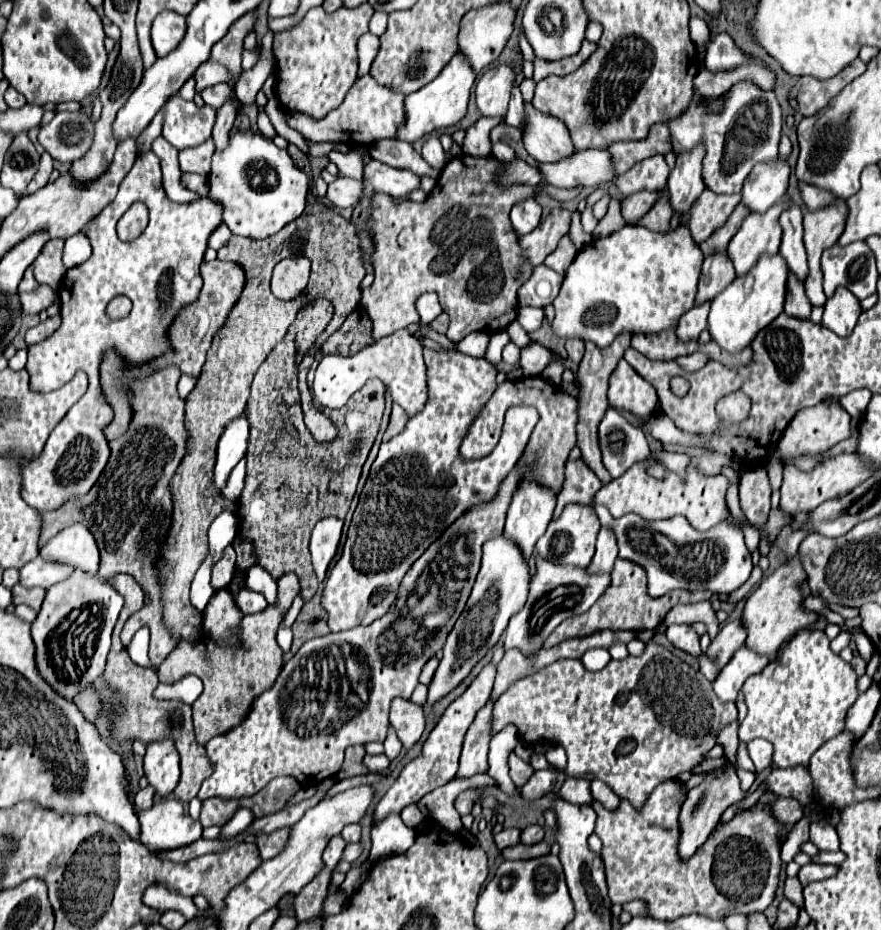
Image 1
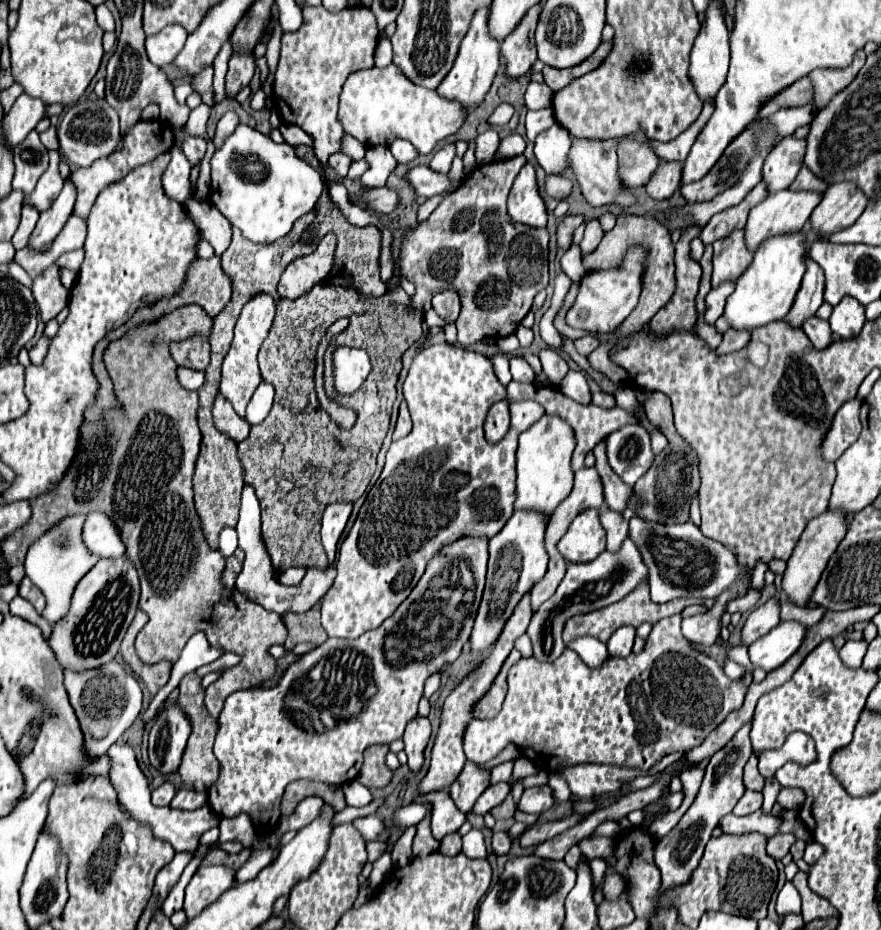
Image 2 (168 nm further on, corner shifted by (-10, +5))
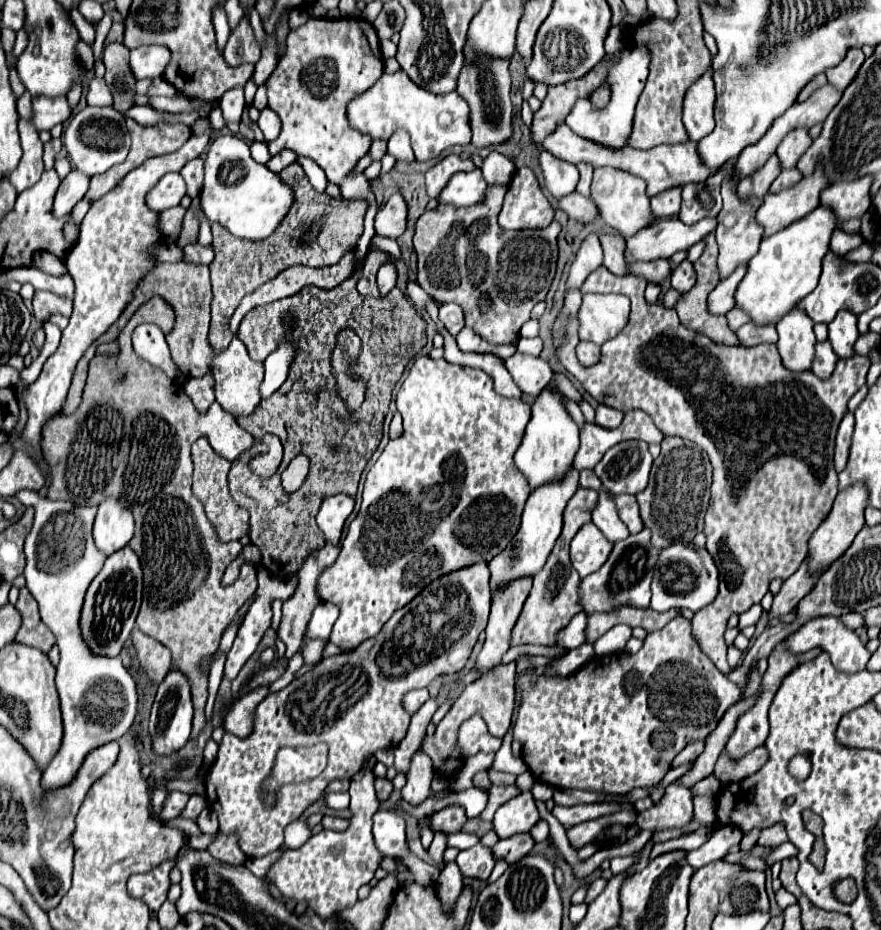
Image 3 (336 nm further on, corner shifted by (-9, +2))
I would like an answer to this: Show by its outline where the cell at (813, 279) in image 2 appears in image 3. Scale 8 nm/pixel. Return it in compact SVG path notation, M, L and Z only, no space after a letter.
M794 307L784 315L784 319L778 321L778 351L784 361L784 365L792 371L804 371L810 369L810 363L814 359L814 323L800 311L800 307Z

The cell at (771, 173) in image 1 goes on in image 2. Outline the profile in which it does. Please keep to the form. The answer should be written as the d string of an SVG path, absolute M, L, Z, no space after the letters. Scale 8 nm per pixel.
M789 136L771 150L763 166L763 182L767 182L769 194L789 188L789 184L795 180L803 166L805 148L807 148L805 140Z

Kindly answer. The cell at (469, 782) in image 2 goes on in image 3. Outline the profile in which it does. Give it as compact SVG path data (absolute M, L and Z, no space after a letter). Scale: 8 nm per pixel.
M448 805L432 817L432 829L434 831L440 829L446 833L458 833L466 825L466 821L468 821L466 811L460 805Z

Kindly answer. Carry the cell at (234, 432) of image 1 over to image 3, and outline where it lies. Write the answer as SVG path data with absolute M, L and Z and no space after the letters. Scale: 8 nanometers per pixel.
M284 343L274 353L270 353L266 357L266 361L264 361L266 373L260 383L260 397L262 399L268 399L280 387L282 379L286 379L292 355L294 355L294 347L290 343Z

